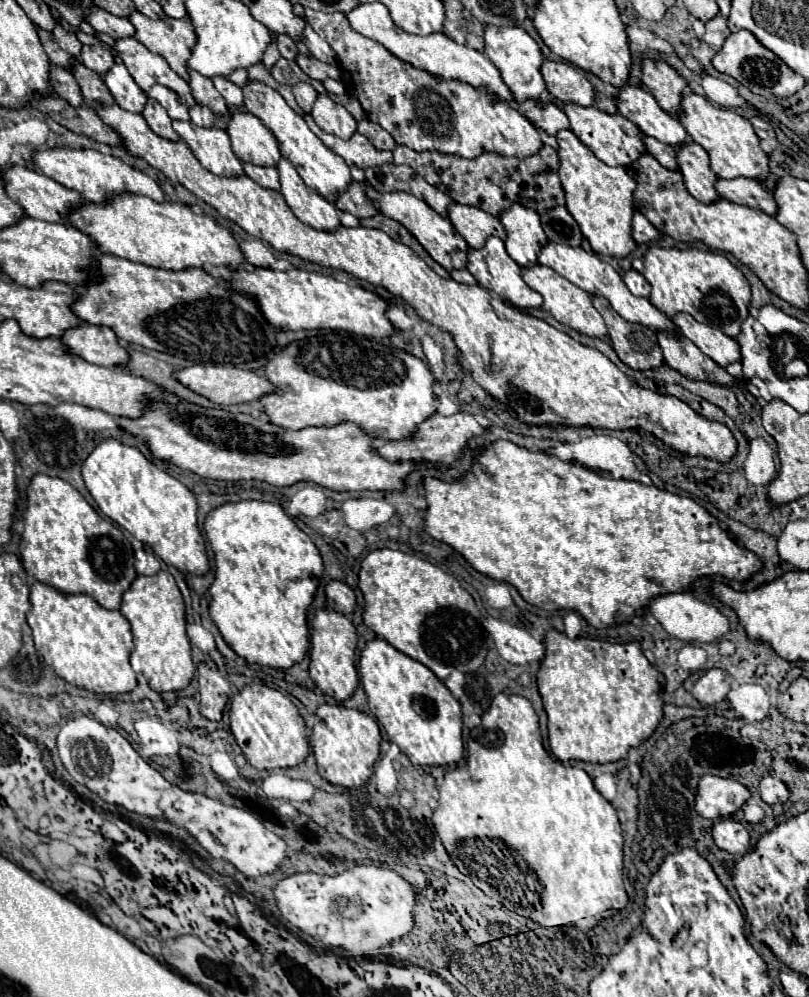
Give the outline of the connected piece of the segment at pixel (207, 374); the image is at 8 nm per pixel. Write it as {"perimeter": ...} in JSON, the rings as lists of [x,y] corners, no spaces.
{"perimeter":[[[193,365],[187,369],[181,369],[175,373],[175,377],[189,387],[191,391],[207,397],[209,401],[217,403],[217,405],[239,405],[239,403],[251,403],[261,399],[263,395],[269,395],[271,391],[279,391],[279,387],[275,387],[267,377],[261,377],[253,371],[241,371],[233,365],[223,367],[223,365]]]}

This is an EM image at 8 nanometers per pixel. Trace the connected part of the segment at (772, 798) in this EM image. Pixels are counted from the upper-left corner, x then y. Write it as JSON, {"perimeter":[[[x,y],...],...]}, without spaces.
{"perimeter":[[[767,775],[759,781],[759,795],[767,805],[775,805],[775,803],[785,803],[789,797],[789,791],[783,785],[783,781]]]}

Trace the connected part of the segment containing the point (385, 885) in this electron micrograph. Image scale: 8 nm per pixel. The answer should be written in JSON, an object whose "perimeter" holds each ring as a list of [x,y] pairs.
{"perimeter":[[[355,865],[339,875],[295,873],[281,879],[275,887],[275,899],[283,917],[321,943],[343,947],[353,955],[371,955],[391,939],[411,933],[413,907],[417,901],[415,887],[393,869]]]}

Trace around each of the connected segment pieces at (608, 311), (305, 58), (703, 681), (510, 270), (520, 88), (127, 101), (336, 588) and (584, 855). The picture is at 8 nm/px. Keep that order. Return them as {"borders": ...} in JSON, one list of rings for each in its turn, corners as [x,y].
{"borders":[[[[593,295],[593,305],[607,325],[611,347],[625,365],[639,371],[657,369],[663,365],[663,353],[657,343],[657,335],[649,327],[625,321],[611,309],[605,297]]],[[[297,53],[295,57],[295,63],[301,67],[301,71],[305,75],[309,75],[311,79],[315,81],[325,81],[325,79],[339,79],[341,77],[341,71],[337,65],[331,65],[331,63],[323,63],[319,59],[315,59],[313,55],[303,55],[303,53]]],[[[709,669],[705,675],[699,677],[699,681],[693,687],[693,697],[701,705],[715,705],[723,701],[729,693],[731,677],[723,669]]],[[[489,237],[481,249],[467,249],[467,271],[489,291],[497,293],[503,301],[519,307],[519,309],[529,309],[529,307],[541,307],[543,299],[537,291],[533,291],[523,279],[521,279],[521,267],[507,255],[505,245],[499,237]]],[[[487,25],[485,27],[485,55],[499,69],[503,83],[509,87],[517,103],[541,97],[545,93],[545,81],[539,71],[543,63],[543,55],[541,55],[539,45],[527,35],[525,29],[517,25],[503,25],[503,27]]],[[[115,63],[103,75],[103,83],[109,87],[115,103],[121,109],[133,111],[133,113],[141,113],[143,111],[147,95],[137,87],[137,83],[133,81],[133,77],[129,75],[129,71],[127,71],[127,67],[123,63]]],[[[329,581],[325,587],[325,597],[327,597],[327,607],[333,611],[351,615],[355,609],[355,593],[343,581]]],[[[497,695],[491,701],[489,711],[485,711],[481,717],[481,725],[471,729],[471,735],[467,741],[467,763],[455,771],[445,773],[443,783],[439,785],[439,807],[433,811],[431,821],[435,825],[437,835],[441,837],[441,843],[445,845],[451,861],[463,875],[467,875],[473,881],[473,885],[477,885],[487,897],[499,899],[511,911],[517,911],[519,915],[525,915],[543,927],[573,925],[577,929],[589,931],[603,919],[605,911],[611,911],[611,909],[619,911],[627,905],[627,893],[623,889],[623,835],[621,835],[621,823],[617,819],[617,813],[615,813],[613,805],[605,797],[601,797],[601,793],[593,787],[591,777],[583,769],[567,767],[561,761],[549,757],[549,753],[545,751],[545,747],[541,743],[537,713],[525,697]]]]}

